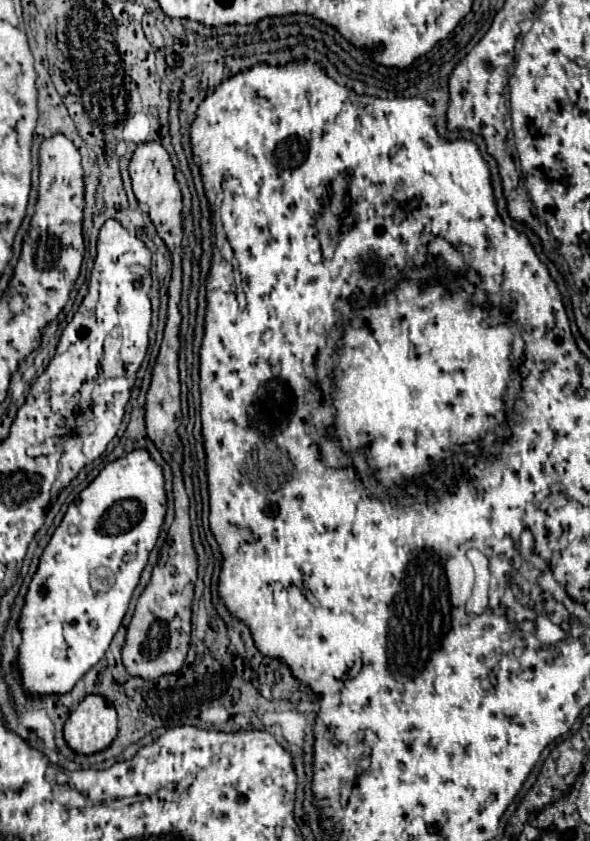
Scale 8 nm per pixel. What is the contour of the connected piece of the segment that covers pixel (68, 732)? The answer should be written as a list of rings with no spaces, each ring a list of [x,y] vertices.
[[[100,694],[86,696],[64,724],[64,738],[74,752],[94,754],[116,738],[116,710]]]

